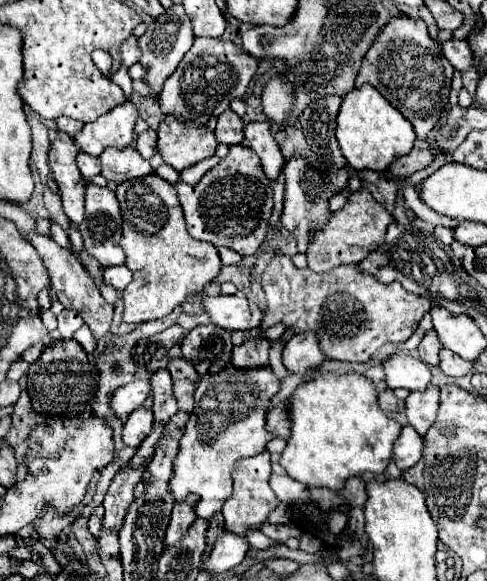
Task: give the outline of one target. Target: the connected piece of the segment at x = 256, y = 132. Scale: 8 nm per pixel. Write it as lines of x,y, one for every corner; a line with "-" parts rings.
253,121
245,125
245,145
249,145
261,159
265,175
269,179
277,179
283,167
283,155
279,145
273,139
271,123

